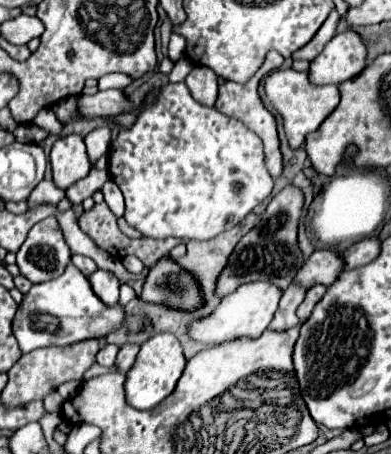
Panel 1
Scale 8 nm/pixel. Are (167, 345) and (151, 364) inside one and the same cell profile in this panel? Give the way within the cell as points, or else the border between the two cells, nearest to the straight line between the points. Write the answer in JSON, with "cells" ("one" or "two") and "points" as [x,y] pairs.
{"cells":"one","points":[[152,349]]}

